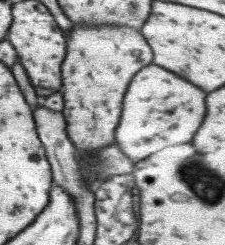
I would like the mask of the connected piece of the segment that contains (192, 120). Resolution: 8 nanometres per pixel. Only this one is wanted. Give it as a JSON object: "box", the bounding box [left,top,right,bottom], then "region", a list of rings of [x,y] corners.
{"box":[114,64,205,164],"region":[[[147,64],[131,78],[123,96],[119,122],[114,130],[114,140],[119,145],[119,150],[135,164],[164,147],[189,142],[203,120],[203,100],[205,92],[201,92],[193,84],[187,84],[187,80],[155,64]]]}

